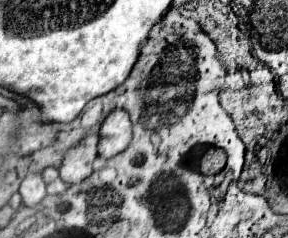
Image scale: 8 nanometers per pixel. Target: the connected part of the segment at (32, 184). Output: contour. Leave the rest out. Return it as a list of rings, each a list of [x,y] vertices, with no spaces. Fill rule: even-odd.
[[[27,175],[23,179],[23,185],[19,189],[21,197],[23,197],[23,205],[25,207],[39,207],[41,201],[45,199],[45,181],[41,175]]]

